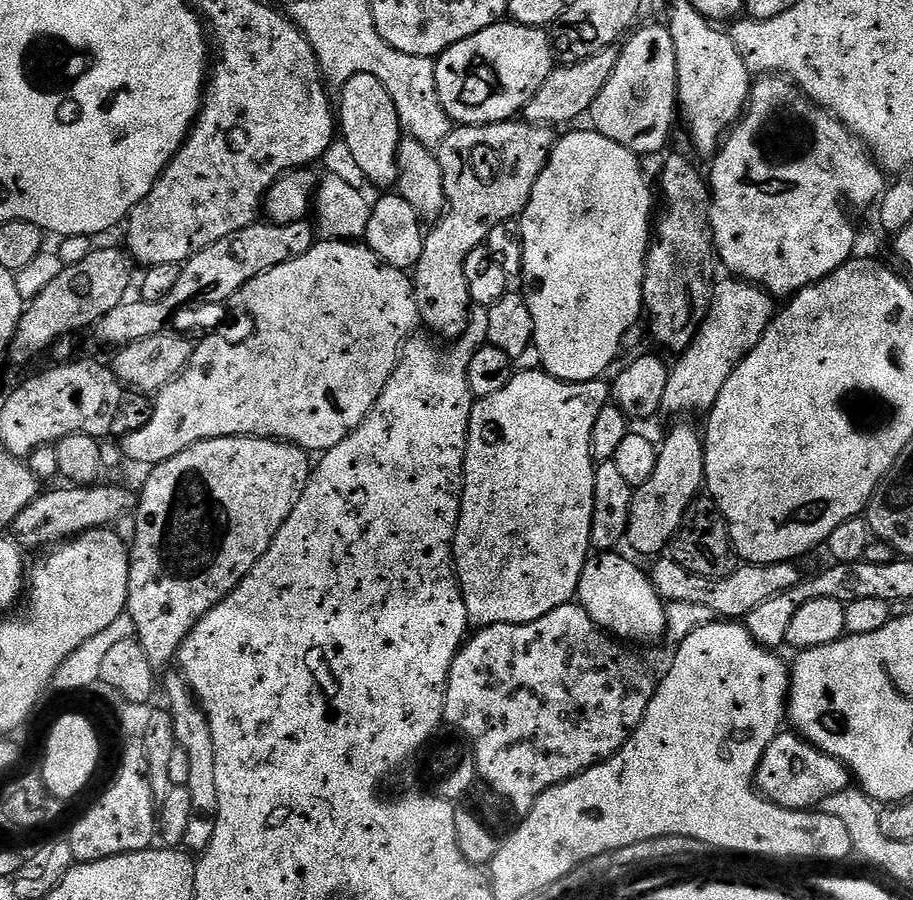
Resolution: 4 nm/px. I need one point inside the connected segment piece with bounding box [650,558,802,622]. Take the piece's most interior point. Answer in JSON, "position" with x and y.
{"position":[733,596]}

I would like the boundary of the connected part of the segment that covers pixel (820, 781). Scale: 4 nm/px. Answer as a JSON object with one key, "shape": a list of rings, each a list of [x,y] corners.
{"shape":[[[784,730],[772,739],[770,746],[766,746],[756,771],[755,785],[760,795],[765,796],[770,803],[782,806],[791,812],[807,812],[815,809],[824,799],[850,787],[850,773],[844,764],[809,744],[803,736],[792,730]]]}

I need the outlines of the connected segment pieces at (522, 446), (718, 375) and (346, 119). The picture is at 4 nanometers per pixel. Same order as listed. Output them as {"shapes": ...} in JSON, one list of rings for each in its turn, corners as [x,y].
{"shapes":[[[[537,368],[513,373],[510,382],[506,382],[506,386],[498,390],[498,394],[481,396],[473,403],[464,451],[464,491],[460,494],[460,517],[452,539],[452,563],[456,570],[456,579],[460,582],[460,593],[464,595],[469,621],[477,629],[488,628],[492,624],[529,624],[550,614],[550,610],[569,603],[579,593],[582,570],[588,564],[592,548],[597,461],[592,459],[590,434],[594,430],[594,422],[598,422],[598,414],[609,400],[610,384],[607,379],[568,384],[564,380],[555,379],[542,368]]],[[[739,278],[727,279],[715,281],[712,304],[706,318],[689,348],[679,353],[677,360],[680,361],[671,365],[662,409],[676,416],[672,418],[683,417],[680,416],[683,412],[707,414],[712,411],[718,394],[722,394],[722,386],[726,386],[726,378],[730,378],[730,374],[734,374],[738,365],[748,357],[750,350],[758,346],[762,334],[766,334],[772,317],[778,311],[777,301],[757,284]]],[[[354,72],[344,87],[339,89],[338,132],[356,163],[356,168],[372,184],[391,189],[398,178],[398,146],[402,129],[394,98],[386,94],[386,86],[369,72]]]]}

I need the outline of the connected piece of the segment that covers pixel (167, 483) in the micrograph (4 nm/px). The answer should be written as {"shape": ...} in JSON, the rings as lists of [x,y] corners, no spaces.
{"shape":[[[227,436],[226,438],[214,438],[213,440],[203,440],[186,450],[182,454],[174,454],[166,462],[155,465],[152,472],[144,480],[144,489],[139,489],[138,503],[134,509],[134,519],[136,521],[136,533],[130,541],[130,555],[128,565],[130,566],[130,578],[128,579],[128,606],[126,614],[134,622],[136,627],[135,639],[140,641],[142,650],[146,650],[146,658],[150,658],[152,667],[160,670],[163,664],[168,664],[177,659],[180,647],[184,639],[194,630],[194,626],[214,606],[218,606],[224,601],[235,588],[254,570],[254,566],[270,550],[272,539],[282,530],[282,522],[290,518],[294,506],[298,506],[298,498],[308,485],[310,475],[309,453],[298,447],[296,444],[285,444],[283,440],[263,440],[257,436]]]}

